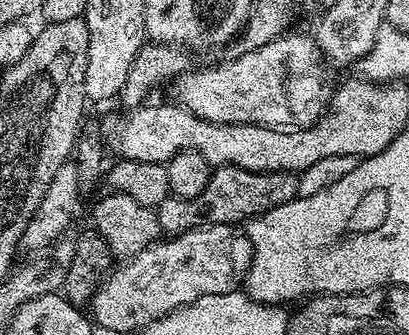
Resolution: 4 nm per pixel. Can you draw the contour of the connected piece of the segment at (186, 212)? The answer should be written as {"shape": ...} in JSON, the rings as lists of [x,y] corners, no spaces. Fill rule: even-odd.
{"shape":[[[219,166],[210,173],[207,188],[203,188],[199,196],[194,198],[170,196],[164,198],[155,209],[161,225],[161,234],[172,236],[187,232],[191,228],[207,226],[210,222],[241,224],[279,204],[290,202],[298,197],[298,194],[299,178],[296,173],[264,174],[238,166]]]}

